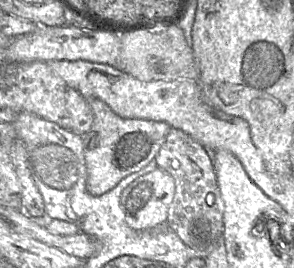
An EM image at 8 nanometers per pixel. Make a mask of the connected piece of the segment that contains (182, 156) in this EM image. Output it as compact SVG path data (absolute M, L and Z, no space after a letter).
M171 127L155 161L157 167L170 174L175 182L175 194L166 222L169 229L191 249L212 250L223 240L224 202L210 155L188 134Z

